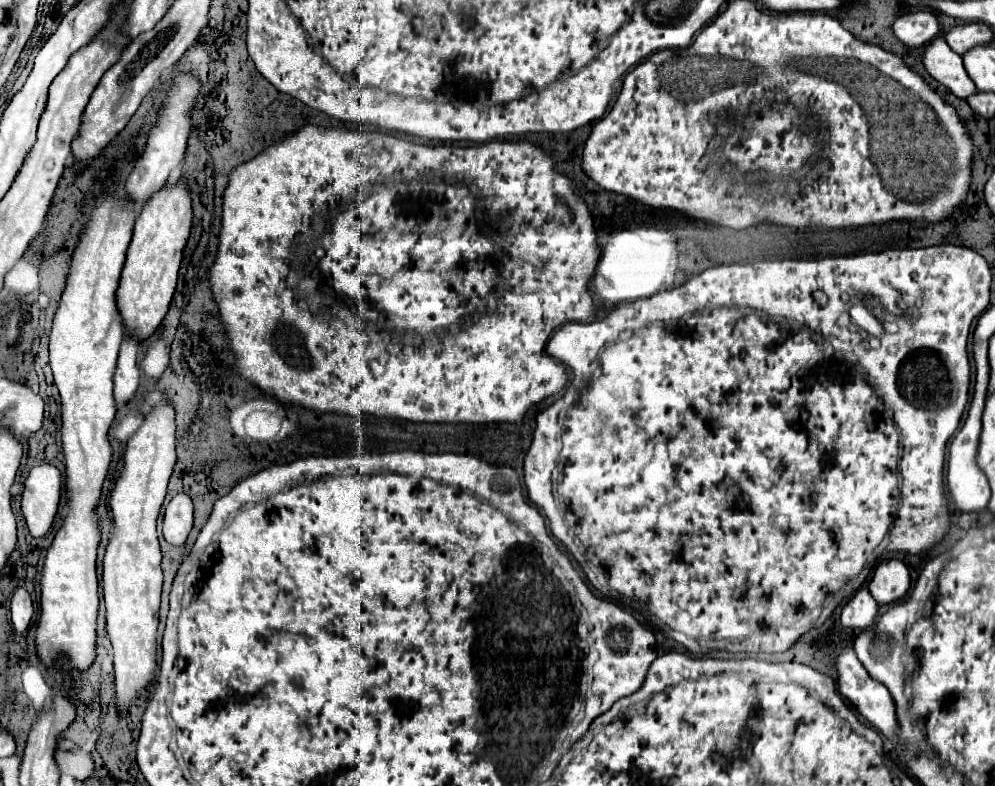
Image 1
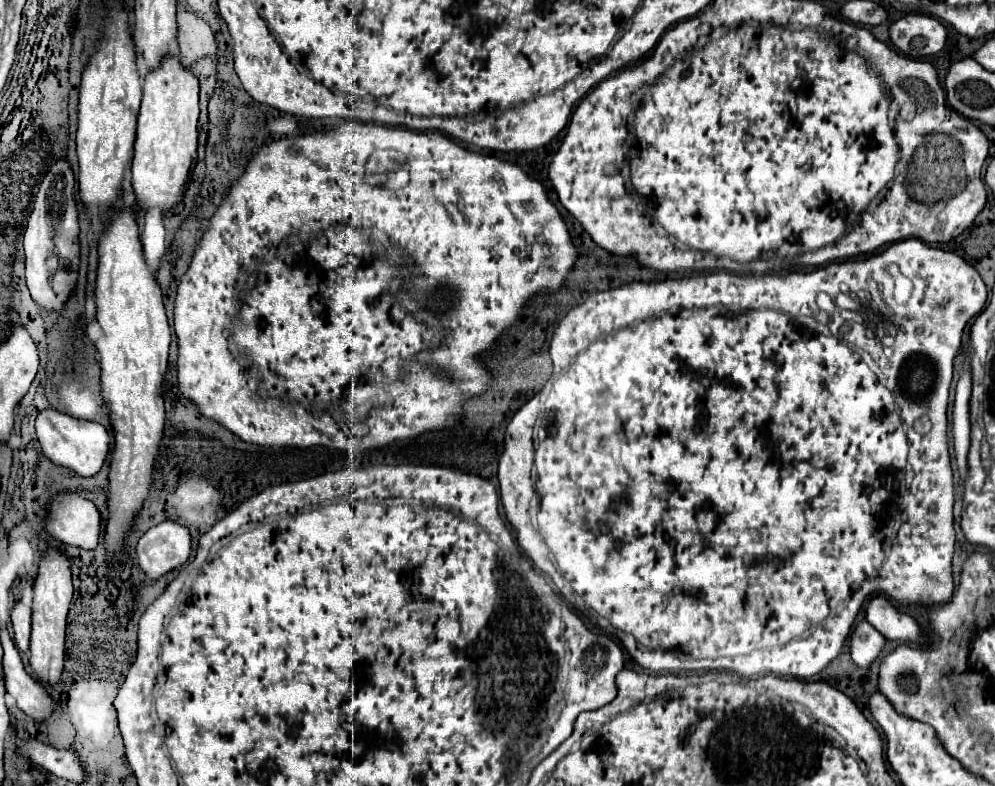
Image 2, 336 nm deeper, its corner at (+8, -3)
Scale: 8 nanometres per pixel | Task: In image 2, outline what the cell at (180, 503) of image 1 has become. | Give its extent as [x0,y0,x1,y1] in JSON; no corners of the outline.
[136,522,192,580]

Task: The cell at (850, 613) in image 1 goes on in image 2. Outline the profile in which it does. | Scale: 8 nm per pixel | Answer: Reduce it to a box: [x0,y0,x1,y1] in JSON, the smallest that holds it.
[850,620,886,668]

